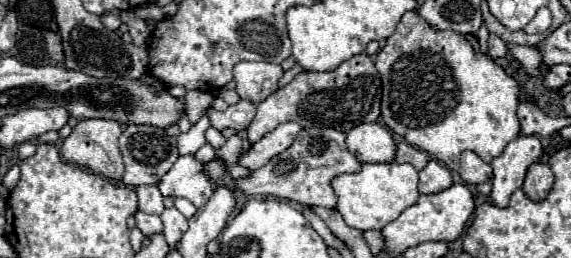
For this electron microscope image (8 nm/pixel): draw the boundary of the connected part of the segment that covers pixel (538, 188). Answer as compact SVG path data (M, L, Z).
M535 162L527 170L527 178L525 178L525 184L523 184L523 192L531 200L545 200L545 196L549 194L553 182L555 182L555 176L553 176L553 170L549 168L549 164Z

